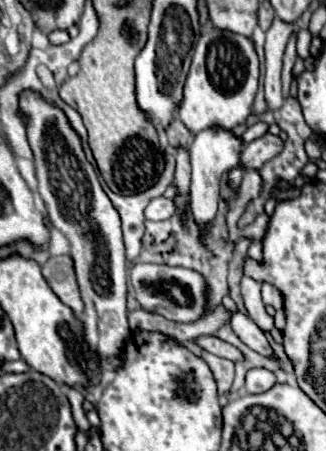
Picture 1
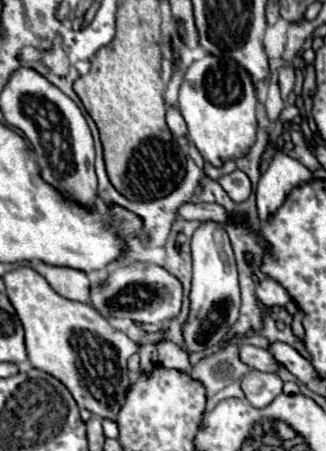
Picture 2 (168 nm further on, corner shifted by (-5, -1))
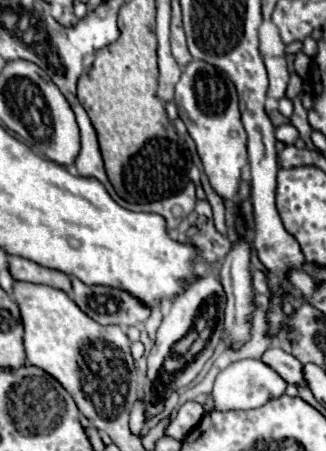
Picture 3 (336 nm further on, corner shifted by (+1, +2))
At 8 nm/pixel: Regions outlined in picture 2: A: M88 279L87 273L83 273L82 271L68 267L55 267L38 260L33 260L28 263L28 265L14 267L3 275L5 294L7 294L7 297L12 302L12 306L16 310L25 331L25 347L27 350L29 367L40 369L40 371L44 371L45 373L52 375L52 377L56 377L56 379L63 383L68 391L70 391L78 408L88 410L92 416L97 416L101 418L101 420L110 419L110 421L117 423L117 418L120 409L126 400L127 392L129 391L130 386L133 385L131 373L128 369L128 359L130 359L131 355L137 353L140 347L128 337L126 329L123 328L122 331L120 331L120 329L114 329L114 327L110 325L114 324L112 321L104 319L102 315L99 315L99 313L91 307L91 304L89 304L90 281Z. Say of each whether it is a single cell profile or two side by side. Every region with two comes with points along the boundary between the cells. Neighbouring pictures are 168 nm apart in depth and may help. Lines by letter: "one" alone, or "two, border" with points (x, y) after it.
A: two, border (27, 265), (33, 268), (65, 298), (88, 303)

